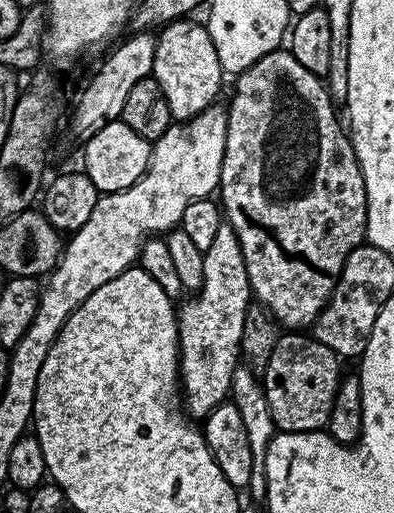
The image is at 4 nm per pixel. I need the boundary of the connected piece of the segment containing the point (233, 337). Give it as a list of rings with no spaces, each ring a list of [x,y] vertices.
[[[227,221],[222,222],[211,249],[205,252],[203,285],[200,291],[187,299],[177,311],[177,332],[181,342],[179,382],[183,388],[183,403],[188,414],[194,420],[201,421],[230,398],[229,386],[242,358],[243,321],[251,306],[243,249],[239,245],[239,237],[235,237],[235,229]]]

